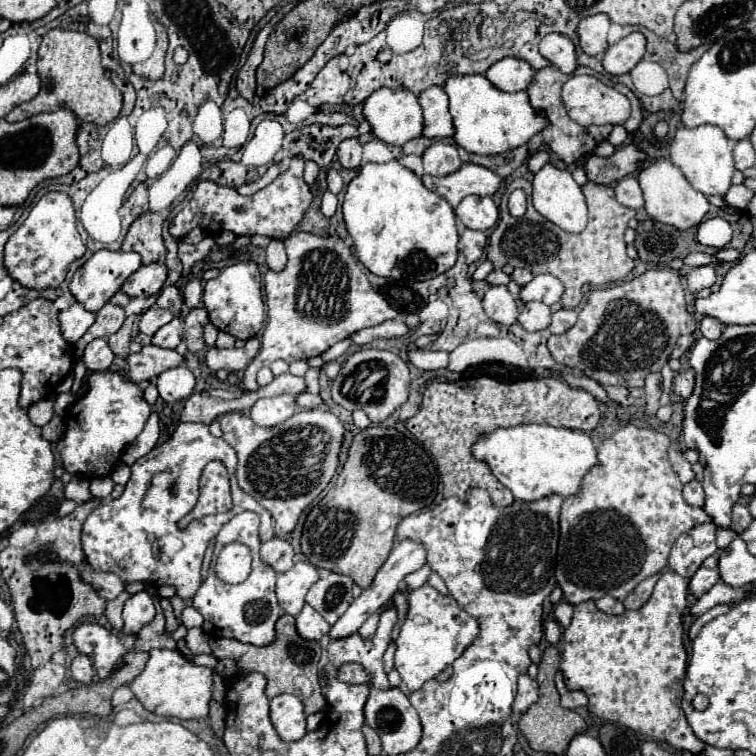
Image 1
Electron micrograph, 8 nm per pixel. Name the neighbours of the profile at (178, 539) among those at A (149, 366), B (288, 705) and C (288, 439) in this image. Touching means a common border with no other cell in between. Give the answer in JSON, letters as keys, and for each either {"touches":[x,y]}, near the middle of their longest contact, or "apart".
{"A":"apart","B":"apart","C":{"touches":[237,479]}}

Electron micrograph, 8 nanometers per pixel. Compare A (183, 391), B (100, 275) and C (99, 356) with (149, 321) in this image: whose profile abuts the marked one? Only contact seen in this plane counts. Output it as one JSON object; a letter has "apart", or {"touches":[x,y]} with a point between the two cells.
{"A":"apart","B":"apart","C":"apart"}

